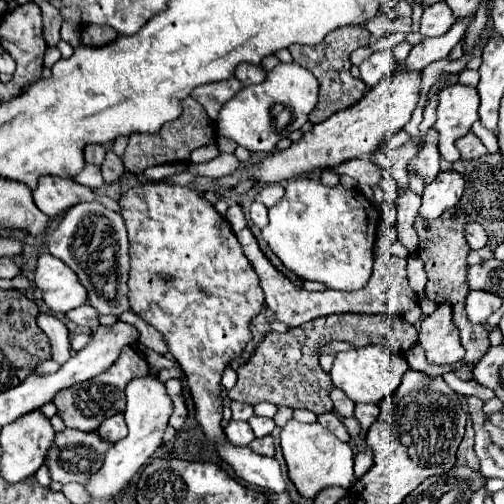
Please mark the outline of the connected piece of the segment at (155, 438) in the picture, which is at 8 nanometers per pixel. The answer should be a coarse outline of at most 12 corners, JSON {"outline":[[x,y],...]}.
{"outline":[[156,376],[126,386],[128,436],[84,484],[122,494],[162,446],[172,400]]}

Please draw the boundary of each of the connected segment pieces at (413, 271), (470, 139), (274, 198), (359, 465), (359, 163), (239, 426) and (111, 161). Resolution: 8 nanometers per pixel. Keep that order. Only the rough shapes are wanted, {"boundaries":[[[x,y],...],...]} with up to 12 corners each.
{"boundaries":[[[408,256],[410,288],[424,296],[426,270],[422,260]],[[476,136],[458,138],[460,158],[480,158],[488,152]],[[268,184],[256,194],[256,200],[270,208],[282,198],[280,184]],[[365,445],[354,458],[354,475],[362,477],[373,464],[373,453]],[[354,158],[334,168],[336,174],[348,174],[358,184],[378,185],[379,167]],[[248,422],[224,428],[226,440],[234,446],[248,446],[256,438]],[[112,148],[106,150],[102,176],[106,184],[116,182],[124,172],[122,160]]]}

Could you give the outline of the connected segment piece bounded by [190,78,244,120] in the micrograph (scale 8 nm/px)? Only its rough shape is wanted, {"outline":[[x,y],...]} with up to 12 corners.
{"outline":[[230,78],[196,86],[190,96],[210,120],[244,86]]}

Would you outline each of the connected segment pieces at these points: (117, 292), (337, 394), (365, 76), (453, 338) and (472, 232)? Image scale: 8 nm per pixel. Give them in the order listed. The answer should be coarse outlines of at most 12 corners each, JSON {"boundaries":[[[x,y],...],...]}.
{"boundaries":[[[100,202],[72,206],[48,252],[100,314],[128,310],[128,234]],[[338,388],[330,398],[340,416],[354,414],[354,402]],[[374,52],[360,64],[360,78],[374,88],[398,62],[392,52]],[[440,304],[420,326],[430,364],[464,358],[450,304]],[[466,224],[470,248],[486,246],[486,232],[480,224]]]}

